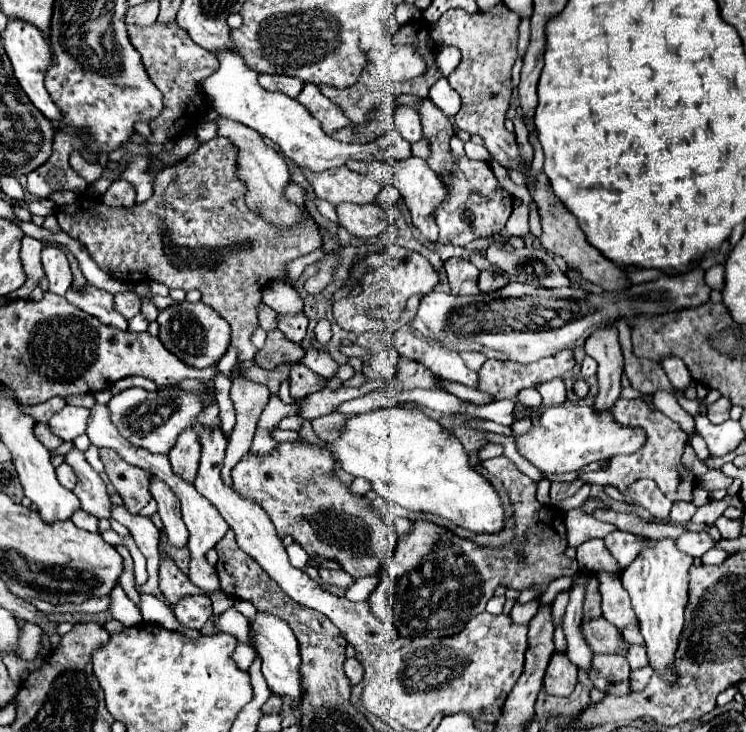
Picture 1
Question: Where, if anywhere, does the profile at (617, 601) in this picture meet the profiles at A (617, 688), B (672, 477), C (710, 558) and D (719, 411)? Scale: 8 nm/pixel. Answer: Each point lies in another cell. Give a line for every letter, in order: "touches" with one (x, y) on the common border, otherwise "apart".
A: apart
B: apart
C: apart
D: apart

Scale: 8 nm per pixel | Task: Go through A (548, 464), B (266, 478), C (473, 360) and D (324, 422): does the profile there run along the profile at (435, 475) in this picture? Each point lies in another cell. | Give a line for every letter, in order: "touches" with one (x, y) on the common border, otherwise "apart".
A: apart
B: touches (330, 453)
C: apart
D: touches (341, 432)

